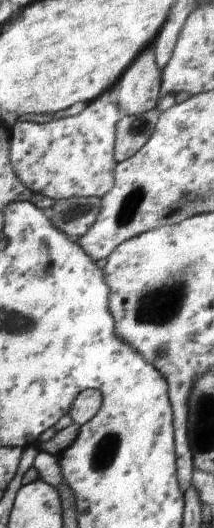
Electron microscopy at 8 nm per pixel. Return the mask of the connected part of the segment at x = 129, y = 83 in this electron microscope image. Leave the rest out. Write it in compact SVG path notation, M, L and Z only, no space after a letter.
M154 43L135 59L115 88L117 103L129 116L145 114L158 105L162 70L158 67Z

